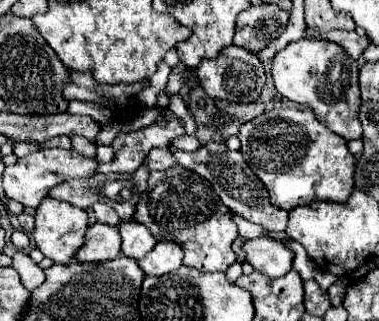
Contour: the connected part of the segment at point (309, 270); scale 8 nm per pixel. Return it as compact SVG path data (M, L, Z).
M280 239L280 241L282 241L282 245L286 245L288 249L292 249L294 255L296 255L296 257L294 257L294 271L296 271L304 281L312 279L318 269L316 269L316 265L314 265L314 261L310 261L306 249L304 249L300 243L296 243L294 239Z

